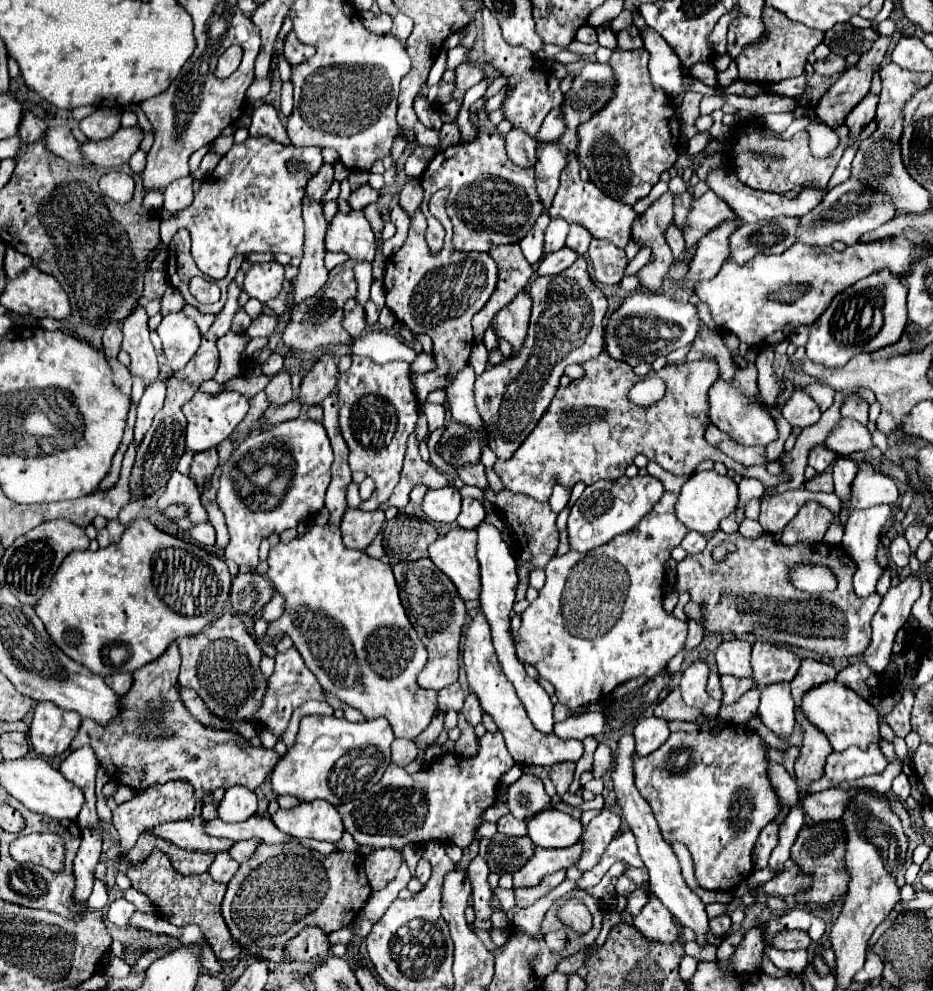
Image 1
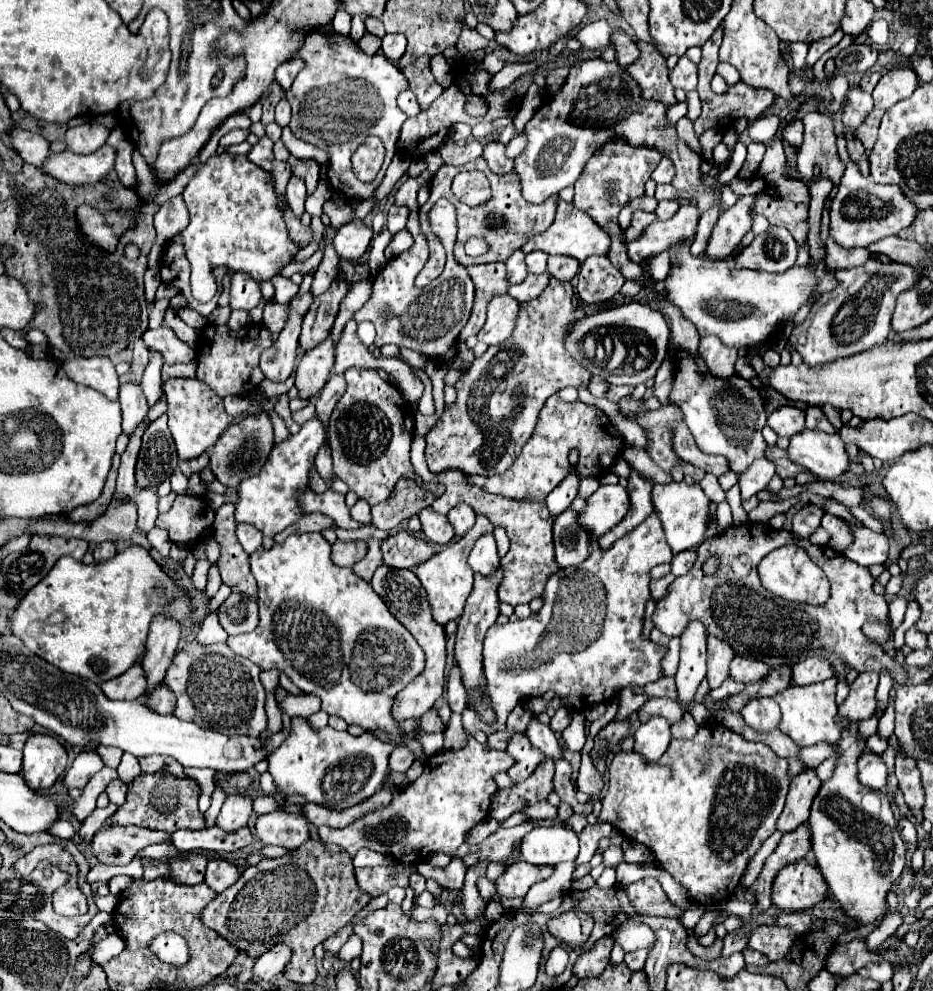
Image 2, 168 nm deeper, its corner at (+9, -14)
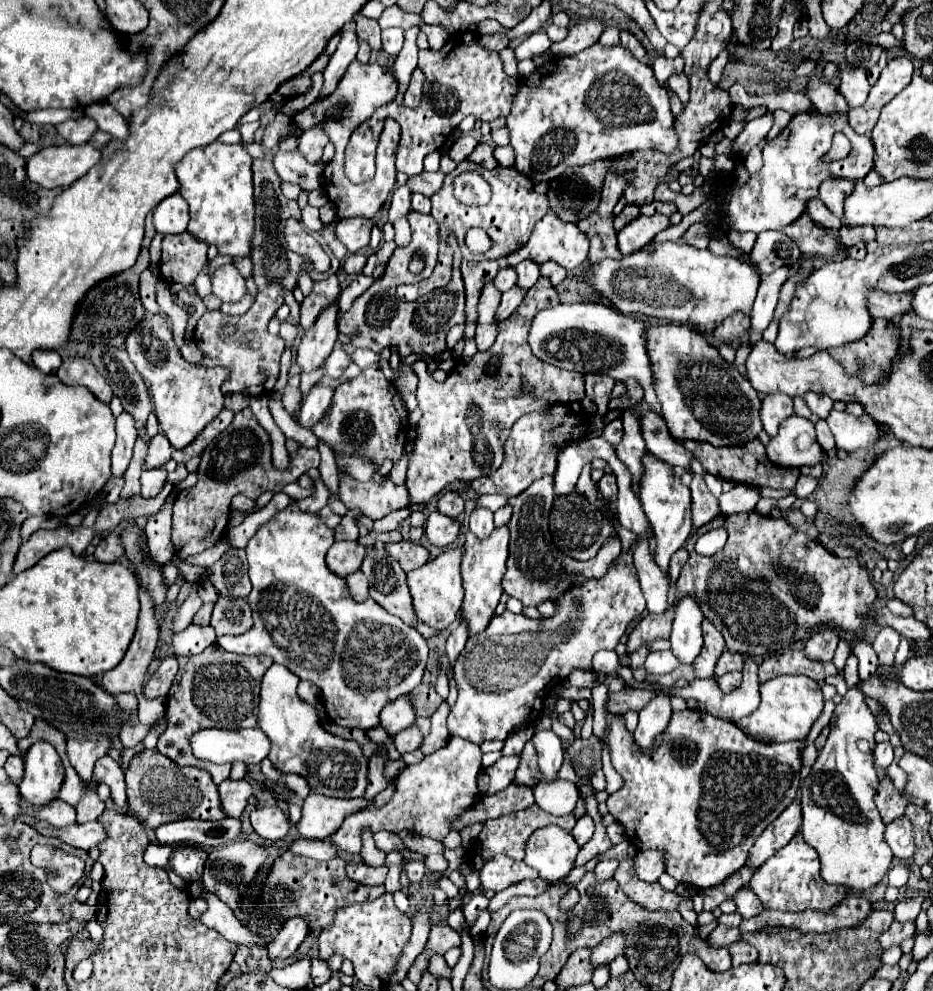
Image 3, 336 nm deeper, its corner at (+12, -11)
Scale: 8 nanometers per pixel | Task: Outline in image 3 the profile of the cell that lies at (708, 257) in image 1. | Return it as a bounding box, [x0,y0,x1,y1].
[727,112,873,232]

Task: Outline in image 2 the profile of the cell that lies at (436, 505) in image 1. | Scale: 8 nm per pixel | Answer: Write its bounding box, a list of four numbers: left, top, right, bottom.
[418,507,454,545]

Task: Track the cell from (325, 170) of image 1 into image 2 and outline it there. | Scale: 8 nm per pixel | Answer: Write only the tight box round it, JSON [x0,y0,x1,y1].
[292,159,318,195]

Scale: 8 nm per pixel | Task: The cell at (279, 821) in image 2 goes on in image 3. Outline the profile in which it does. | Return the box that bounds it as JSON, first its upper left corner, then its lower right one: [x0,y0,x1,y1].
[251,806,291,842]

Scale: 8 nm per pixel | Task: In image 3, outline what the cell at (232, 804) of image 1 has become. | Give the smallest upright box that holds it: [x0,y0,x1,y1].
[219,780,251,818]

